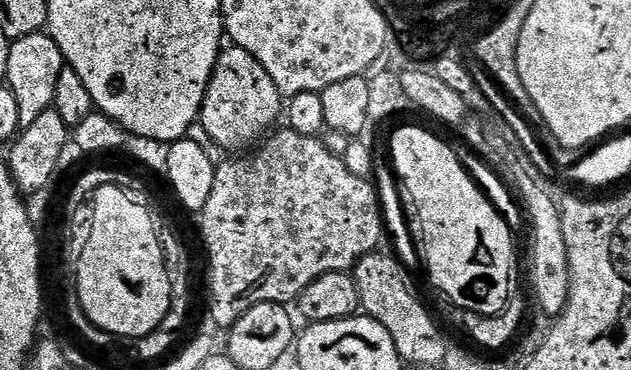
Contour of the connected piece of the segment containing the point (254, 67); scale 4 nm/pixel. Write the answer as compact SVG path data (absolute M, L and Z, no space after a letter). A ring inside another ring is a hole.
M236 45L225 47L216 60L211 82L208 83L198 117L213 143L226 150L234 150L233 152L245 151L244 148L254 141L257 143L274 126L272 124L277 120L279 114L281 117L283 110L284 98L274 84L273 78L267 74L266 68L249 51L242 50Z

